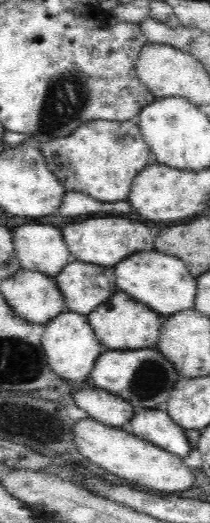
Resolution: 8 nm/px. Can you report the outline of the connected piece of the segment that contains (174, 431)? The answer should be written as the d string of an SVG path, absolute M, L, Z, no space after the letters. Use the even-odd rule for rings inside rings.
M163 407L135 410L127 425L130 433L182 459L186 459L191 450L184 430L172 421Z

